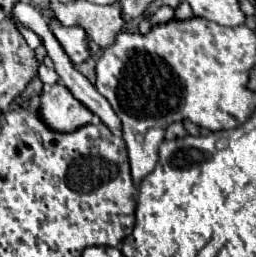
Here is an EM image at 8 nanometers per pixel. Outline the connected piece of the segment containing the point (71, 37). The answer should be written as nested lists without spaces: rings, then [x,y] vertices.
[[[55,18],[49,20],[49,28],[51,28],[51,32],[55,34],[55,38],[59,40],[59,44],[63,46],[63,50],[67,52],[67,56],[71,58],[73,64],[81,64],[89,58],[89,48],[87,48],[87,38],[85,38],[83,28],[63,26]]]

